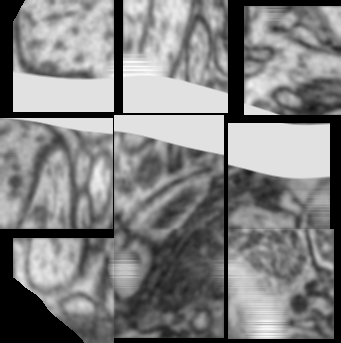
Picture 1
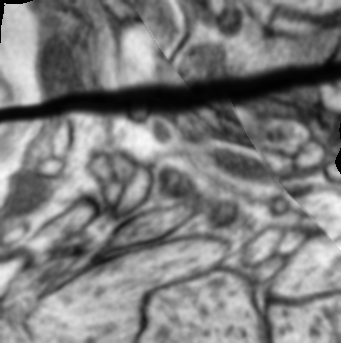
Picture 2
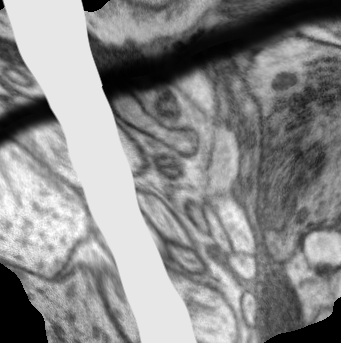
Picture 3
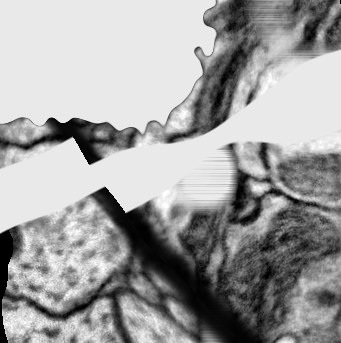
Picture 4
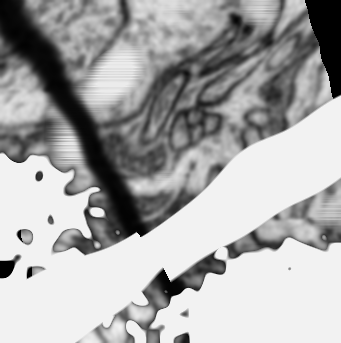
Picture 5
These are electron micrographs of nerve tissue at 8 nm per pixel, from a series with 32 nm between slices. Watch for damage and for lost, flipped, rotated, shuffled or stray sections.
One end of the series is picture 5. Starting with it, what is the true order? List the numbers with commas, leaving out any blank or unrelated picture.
5, 4, 2, 1, 3

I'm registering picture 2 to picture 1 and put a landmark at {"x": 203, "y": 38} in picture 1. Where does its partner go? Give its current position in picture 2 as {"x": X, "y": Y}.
{"x": 134, "y": 229}

